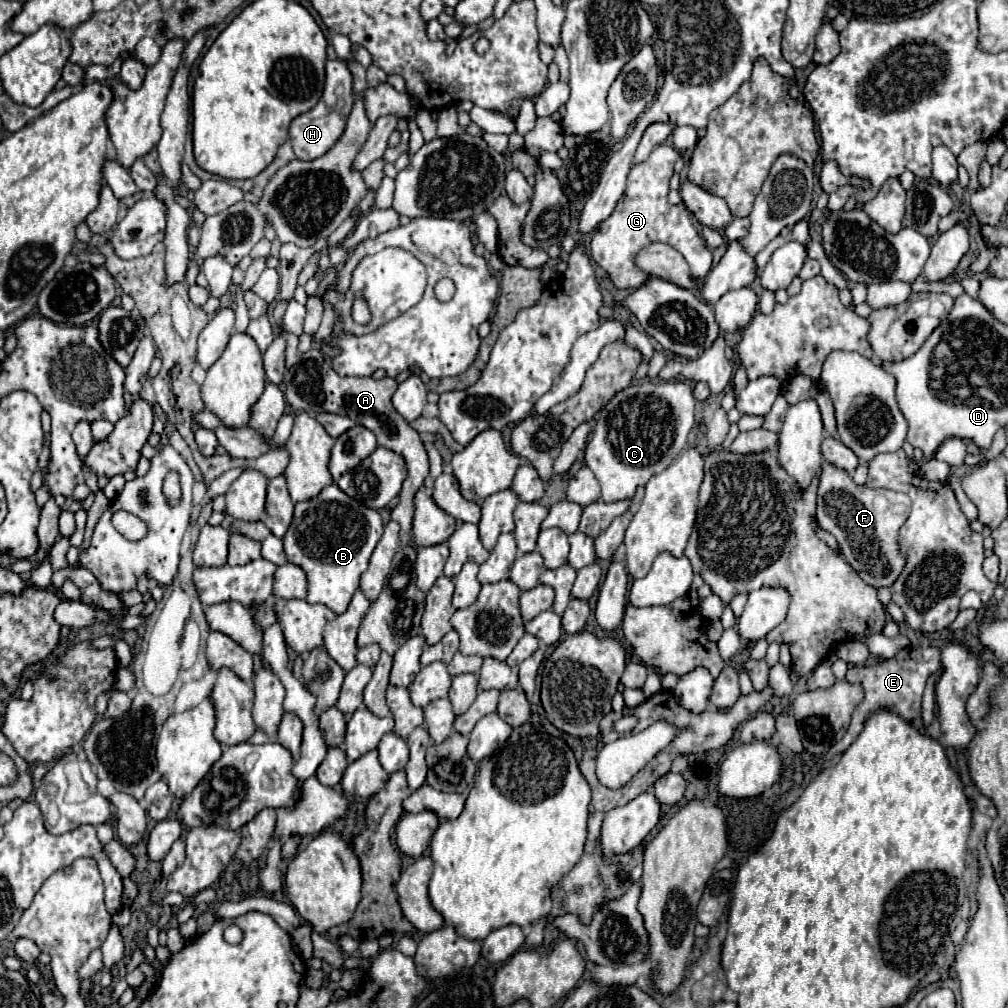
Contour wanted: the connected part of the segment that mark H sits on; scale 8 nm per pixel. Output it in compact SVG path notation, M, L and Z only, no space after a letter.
M327 60L327 80L321 100L309 112L297 116L289 128L289 140L299 160L315 160L323 156L343 134L347 116L353 108L353 92L351 92L351 70L345 60Z

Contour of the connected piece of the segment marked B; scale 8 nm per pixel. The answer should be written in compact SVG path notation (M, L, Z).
M335 482L325 486L315 498L297 502L293 522L283 536L283 548L287 560L301 566L307 574L307 600L325 604L335 614L343 614L353 592L359 588L359 578L367 570L381 534L381 514L349 498Z

